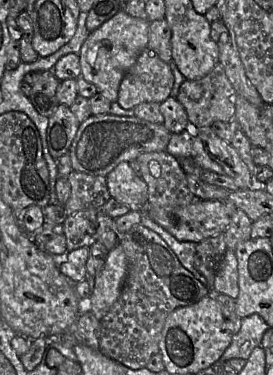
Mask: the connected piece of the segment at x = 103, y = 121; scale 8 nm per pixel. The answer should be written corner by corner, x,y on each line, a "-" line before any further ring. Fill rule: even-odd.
110,113
90,115
79,124
68,153
73,170
106,177
119,163
135,160
141,153
165,151
170,136
171,133
163,124
152,123
135,116

